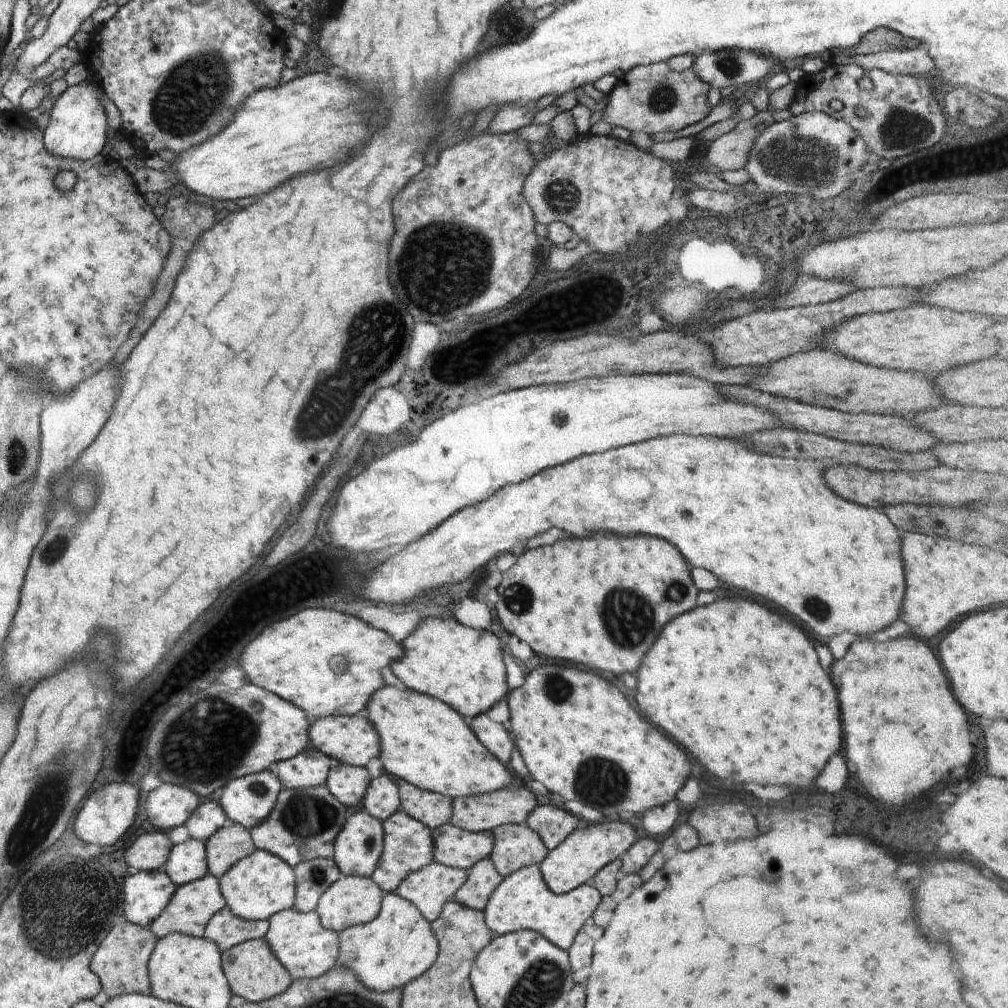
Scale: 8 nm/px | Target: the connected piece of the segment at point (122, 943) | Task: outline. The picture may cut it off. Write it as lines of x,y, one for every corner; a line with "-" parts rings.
130,924
113,925
114,932
110,932
110,940
102,944
98,949
98,956
94,957
94,972
102,976
102,990
108,998
120,996
120,994
151,994
149,981
149,958
154,950
156,938
149,927

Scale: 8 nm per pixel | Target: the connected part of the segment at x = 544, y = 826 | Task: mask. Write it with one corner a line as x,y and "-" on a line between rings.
536,805
527,818
527,825
542,839
549,851
564,842
568,835
578,828
578,824
580,824
580,819
560,805

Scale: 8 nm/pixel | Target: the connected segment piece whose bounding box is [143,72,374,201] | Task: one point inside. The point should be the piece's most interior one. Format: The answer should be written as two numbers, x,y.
279,132

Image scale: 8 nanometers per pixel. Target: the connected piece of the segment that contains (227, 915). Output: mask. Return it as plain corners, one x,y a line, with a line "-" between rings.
228,906
222,908
222,910
216,912
214,916
206,924
204,931
204,938
212,940
218,947
220,952
224,952
237,944
246,942
246,940
265,938
265,934
269,928
269,920
244,920
240,916
234,916

